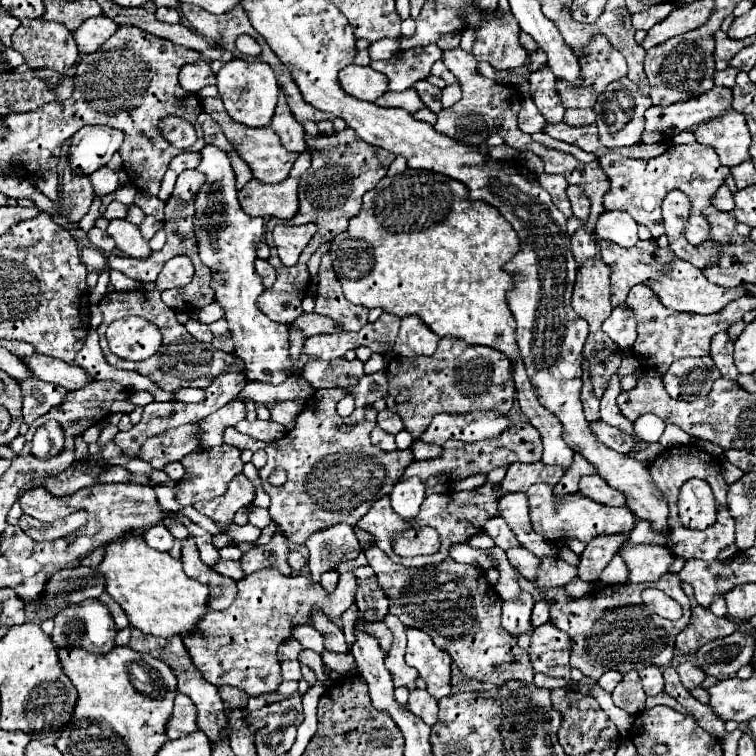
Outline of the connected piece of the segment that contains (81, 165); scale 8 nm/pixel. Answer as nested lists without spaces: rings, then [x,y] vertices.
[[[84,125],[70,139],[70,167],[74,173],[90,175],[104,167],[122,145],[124,133],[108,125]]]

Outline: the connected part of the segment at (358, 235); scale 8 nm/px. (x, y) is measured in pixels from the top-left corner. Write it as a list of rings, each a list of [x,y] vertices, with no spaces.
[[[406,169],[400,175],[380,179],[380,183],[364,195],[362,211],[352,217],[348,229],[332,241],[330,255],[334,259],[336,277],[344,289],[344,297],[354,305],[364,305],[368,309],[380,307],[382,311],[398,317],[418,315],[438,337],[452,335],[468,345],[486,345],[504,353],[514,365],[520,409],[542,435],[542,463],[558,465],[566,471],[572,465],[574,451],[564,443],[564,425],[560,425],[560,421],[548,413],[544,405],[540,405],[536,389],[532,389],[532,381],[528,381],[524,361],[514,339],[516,321],[506,305],[506,293],[514,289],[516,277],[504,269],[504,263],[518,253],[518,241],[516,231],[496,207],[468,199],[464,183],[434,171]]]

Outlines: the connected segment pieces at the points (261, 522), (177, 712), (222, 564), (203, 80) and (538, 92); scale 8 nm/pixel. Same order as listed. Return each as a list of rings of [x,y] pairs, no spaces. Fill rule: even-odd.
[[[252,509],[252,513],[248,515],[248,523],[252,523],[254,527],[258,527],[258,529],[264,529],[264,527],[268,527],[270,525],[270,515],[268,515],[268,511],[266,509]]]
[[[182,693],[176,695],[176,701],[174,701],[174,713],[168,721],[168,739],[178,739],[178,737],[184,737],[184,735],[190,735],[198,731],[198,725],[196,725],[196,707],[192,705],[192,699],[190,697],[184,697]]]
[[[220,559],[212,569],[218,571],[218,573],[222,573],[222,575],[226,575],[226,577],[230,577],[230,579],[234,579],[234,581],[238,581],[238,579],[244,577],[244,573],[242,573],[238,561],[226,561],[226,559]]]
[[[204,59],[184,65],[180,69],[180,85],[188,93],[198,93],[202,87],[214,85],[214,83],[216,83],[216,77],[214,77],[208,61],[204,61]]]
[[[540,69],[540,73],[528,73],[528,81],[532,99],[544,119],[548,123],[560,123],[566,109],[560,101],[560,95],[556,95],[556,77],[550,73],[550,69]]]

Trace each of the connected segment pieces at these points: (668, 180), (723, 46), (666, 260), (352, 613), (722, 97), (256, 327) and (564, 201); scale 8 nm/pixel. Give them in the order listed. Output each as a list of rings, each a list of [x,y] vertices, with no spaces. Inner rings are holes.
[[[698,143],[672,145],[660,157],[652,157],[652,159],[628,159],[616,151],[610,151],[600,159],[600,165],[612,181],[610,191],[604,195],[604,207],[630,213],[638,223],[650,229],[652,237],[660,237],[663,234],[661,204],[664,195],[672,189],[684,191],[692,203],[692,213],[684,229],[686,239],[692,245],[698,245],[700,241],[708,239],[710,225],[708,219],[704,217],[704,209],[712,205],[714,193],[720,189],[720,185],[724,185],[726,177],[732,173],[728,167],[720,165],[716,151],[712,147],[698,145]],[[618,175],[620,175],[620,183],[618,183]]]
[[[718,31],[716,33],[716,51],[714,51],[714,59],[716,59],[716,69],[722,71],[730,65],[732,57],[744,47],[742,41],[736,41],[736,39],[730,39],[726,37],[724,31]]]
[[[654,239],[638,241],[636,247],[630,247],[630,249],[624,249],[612,241],[600,241],[600,255],[604,263],[610,265],[612,269],[612,307],[626,301],[628,291],[636,283],[646,283],[648,287],[652,287],[652,291],[658,295],[662,305],[674,311],[690,311],[690,313],[702,313],[702,315],[718,313],[730,301],[748,295],[748,291],[742,285],[728,289],[728,287],[710,283],[700,269],[678,259],[670,249],[660,249]]]
[[[353,604],[349,609],[347,609],[341,619],[342,619],[342,629],[346,642],[348,643],[349,649],[352,648],[352,645],[356,638],[354,637],[354,624],[358,618],[358,608]]]
[[[714,85],[708,93],[702,93],[700,97],[692,97],[688,101],[680,101],[668,107],[650,107],[646,111],[646,127],[642,133],[642,143],[664,143],[672,139],[674,135],[688,131],[690,127],[696,127],[700,123],[706,123],[708,119],[718,117],[720,113],[728,111],[732,105],[732,89],[724,89]]]
[[[204,145],[200,155],[202,159],[196,169],[204,173],[206,181],[194,199],[194,235],[198,243],[198,255],[212,271],[210,285],[214,289],[216,303],[222,307],[224,319],[228,321],[236,355],[246,363],[246,377],[278,385],[290,375],[294,365],[288,359],[288,329],[282,323],[268,319],[256,305],[256,299],[264,291],[260,275],[254,269],[256,243],[264,235],[264,219],[250,217],[238,205],[236,177],[228,153],[216,149],[214,145]]]
[[[542,173],[542,175],[538,177],[538,181],[540,181],[540,185],[552,195],[554,205],[556,205],[566,217],[570,217],[570,215],[572,215],[572,209],[570,209],[568,197],[566,197],[566,187],[568,187],[566,179],[564,179],[562,175],[546,175],[546,173]]]

